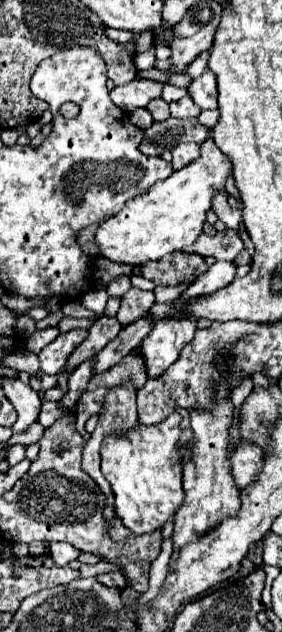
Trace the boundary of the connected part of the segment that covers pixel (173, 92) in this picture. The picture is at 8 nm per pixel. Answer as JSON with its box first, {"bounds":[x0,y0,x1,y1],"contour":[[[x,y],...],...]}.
{"bounds":[161,83,187,103],"contour":[[[165,83],[165,85],[163,85],[163,95],[161,95],[161,97],[163,97],[167,103],[171,103],[171,101],[181,99],[185,93],[187,93],[187,89],[179,89],[179,87],[171,85],[171,83]]]}

